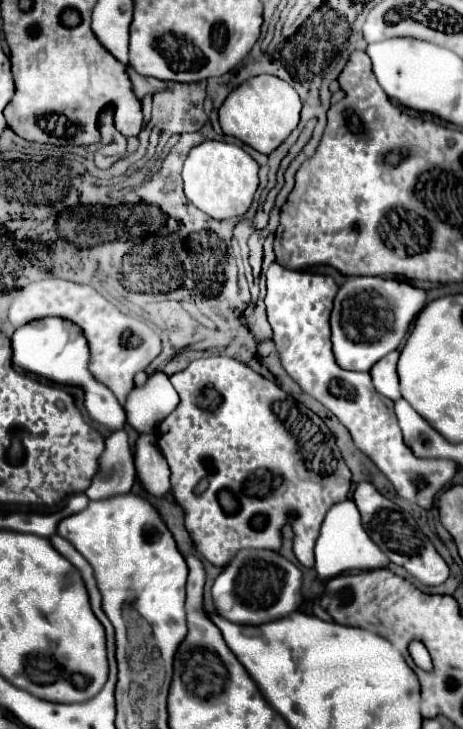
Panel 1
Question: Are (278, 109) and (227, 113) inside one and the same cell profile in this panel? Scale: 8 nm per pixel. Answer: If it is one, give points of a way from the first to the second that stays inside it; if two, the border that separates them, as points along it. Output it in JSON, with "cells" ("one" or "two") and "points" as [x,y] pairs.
{"cells":"one","points":[[278,108]]}

